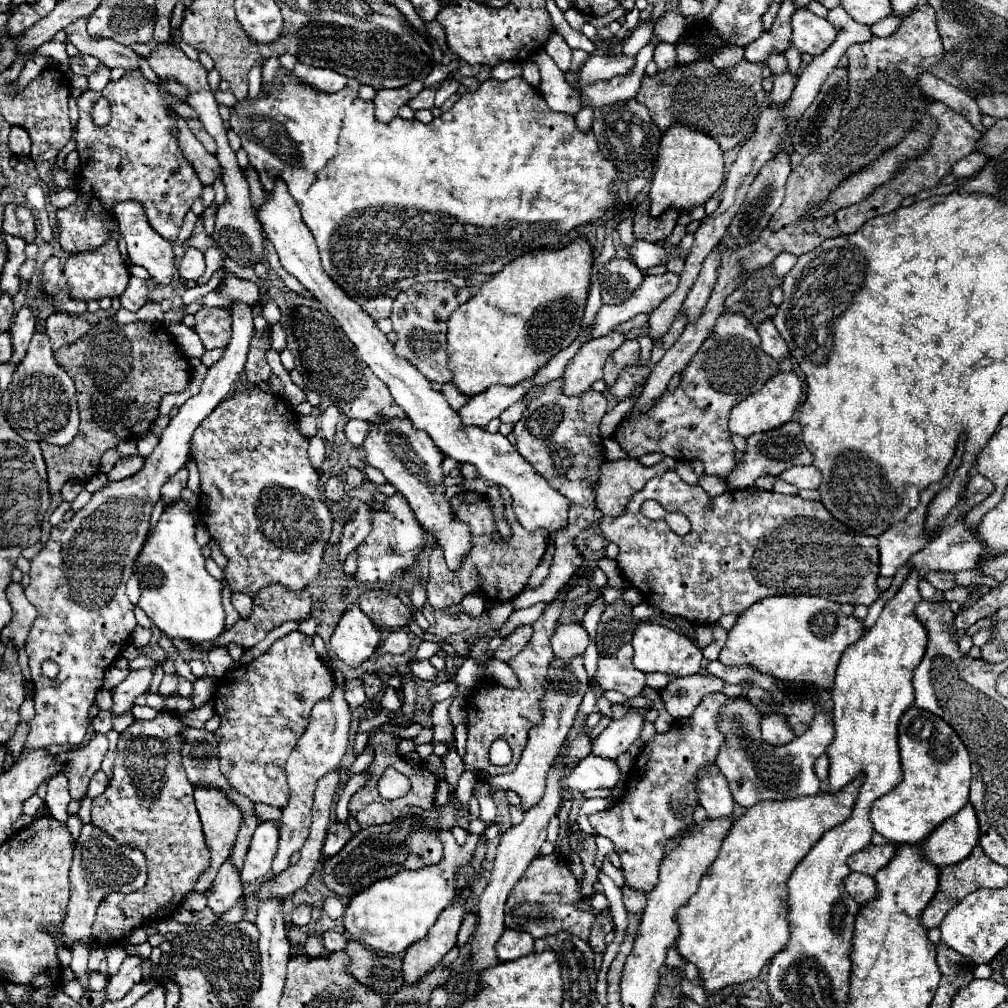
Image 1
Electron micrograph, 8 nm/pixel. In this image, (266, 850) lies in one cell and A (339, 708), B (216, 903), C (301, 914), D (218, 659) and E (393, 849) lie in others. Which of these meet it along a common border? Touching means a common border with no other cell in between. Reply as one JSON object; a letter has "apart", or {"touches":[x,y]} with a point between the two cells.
{"A":{"touches":[277,848]},"B":{"touches":[240,879]},"C":"apart","D":"apart","E":"apart"}

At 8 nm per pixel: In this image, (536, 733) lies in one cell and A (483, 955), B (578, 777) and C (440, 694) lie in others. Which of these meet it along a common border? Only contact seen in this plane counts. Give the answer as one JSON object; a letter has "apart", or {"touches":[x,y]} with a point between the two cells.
{"A":{"touches":[543,792]},"B":"apart","C":"apart"}

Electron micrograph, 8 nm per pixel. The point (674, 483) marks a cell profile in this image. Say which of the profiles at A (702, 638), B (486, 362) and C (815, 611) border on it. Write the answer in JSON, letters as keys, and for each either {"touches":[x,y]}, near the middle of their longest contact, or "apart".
{"A":{"touches":[703,623]},"B":"apart","C":{"touches":[791,594]}}

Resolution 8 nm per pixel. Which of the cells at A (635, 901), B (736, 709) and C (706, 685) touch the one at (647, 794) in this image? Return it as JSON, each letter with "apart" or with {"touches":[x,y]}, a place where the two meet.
{"A":{"touches":[635,889]},"B":{"touches":[719,730]},"C":{"touches":[697,706]}}

